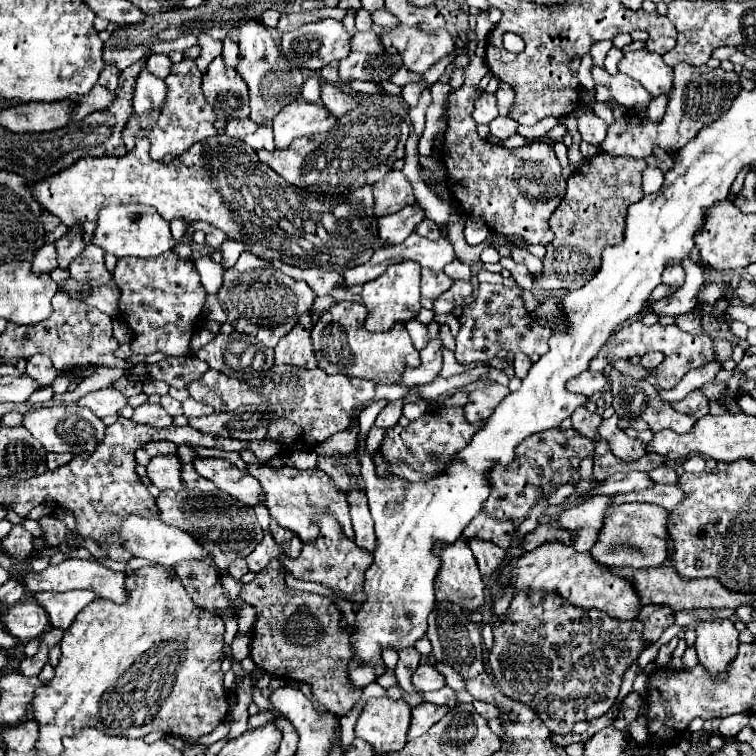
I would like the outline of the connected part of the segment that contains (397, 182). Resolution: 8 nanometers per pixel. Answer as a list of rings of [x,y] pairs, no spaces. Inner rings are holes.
[[[389,171],[381,181],[373,185],[375,217],[397,213],[407,205],[415,205],[411,181],[401,171]]]

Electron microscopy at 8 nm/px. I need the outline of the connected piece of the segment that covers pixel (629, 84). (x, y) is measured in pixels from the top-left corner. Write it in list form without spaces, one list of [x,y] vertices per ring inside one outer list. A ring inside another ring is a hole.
[[[593,65],[591,75],[595,81],[595,91],[597,91],[595,99],[597,101],[615,99],[619,105],[625,105],[629,109],[635,105],[649,105],[649,101],[651,101],[651,95],[645,91],[645,87],[639,81],[635,81],[623,73],[609,75],[607,69]]]

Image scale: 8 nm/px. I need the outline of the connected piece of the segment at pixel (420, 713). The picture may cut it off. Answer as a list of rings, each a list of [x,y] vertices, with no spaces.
[[[419,703],[413,709],[409,737],[419,737],[425,731],[429,731],[431,725],[435,725],[443,715],[447,715],[447,705],[435,705],[435,703]]]

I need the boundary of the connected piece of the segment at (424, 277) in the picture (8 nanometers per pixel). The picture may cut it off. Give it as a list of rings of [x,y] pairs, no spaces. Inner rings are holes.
[[[423,269],[421,271],[421,295],[429,297],[429,299],[437,299],[443,291],[447,291],[451,287],[453,279],[449,275],[445,275],[443,271],[431,271],[431,269]]]

